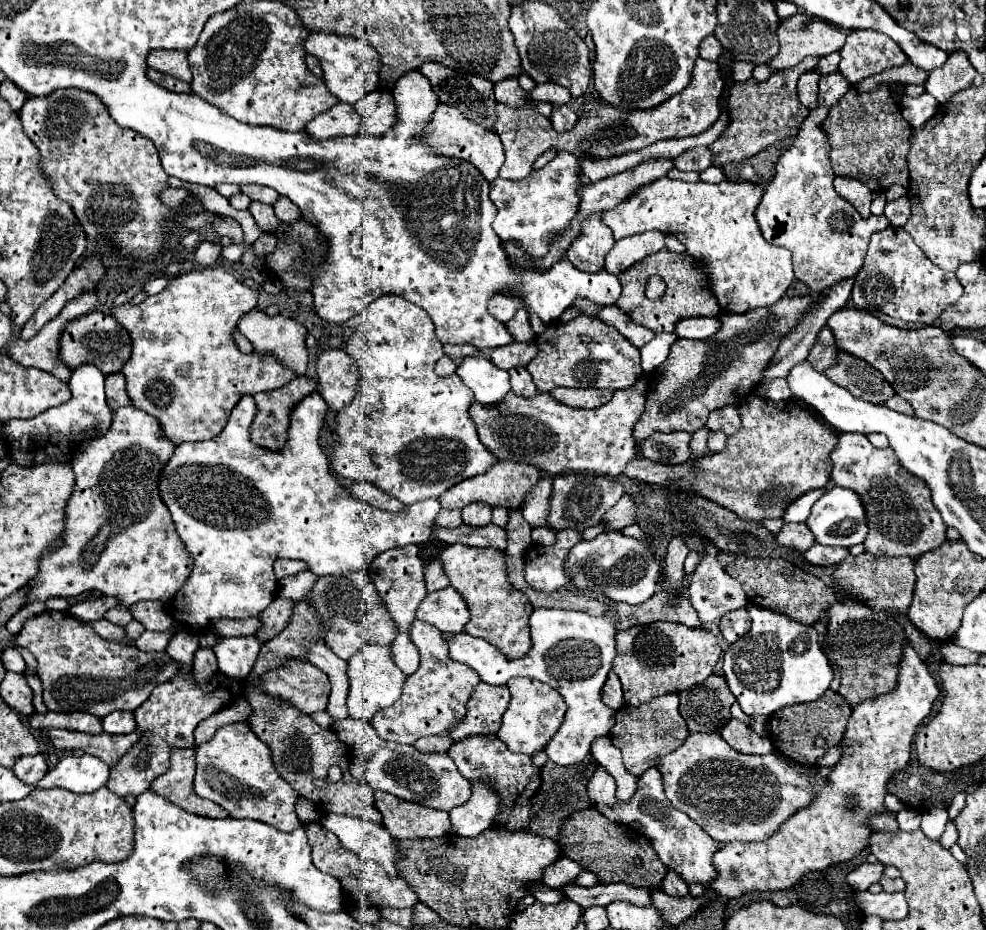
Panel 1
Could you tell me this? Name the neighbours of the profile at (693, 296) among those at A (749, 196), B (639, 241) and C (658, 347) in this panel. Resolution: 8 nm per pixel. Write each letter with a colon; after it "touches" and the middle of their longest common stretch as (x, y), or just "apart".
A: touches (704, 280)
B: touches (641, 259)
C: touches (664, 331)

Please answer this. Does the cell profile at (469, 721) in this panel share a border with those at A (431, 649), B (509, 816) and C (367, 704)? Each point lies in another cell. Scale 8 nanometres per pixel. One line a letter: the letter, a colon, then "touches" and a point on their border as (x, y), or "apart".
A: touches (466, 708)
B: touches (475, 735)
C: apart

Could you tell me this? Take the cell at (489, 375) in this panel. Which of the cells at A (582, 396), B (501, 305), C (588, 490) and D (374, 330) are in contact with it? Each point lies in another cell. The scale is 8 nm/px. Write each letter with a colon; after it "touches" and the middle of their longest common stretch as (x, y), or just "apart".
A: apart
B: apart
C: apart
D: touches (466, 386)

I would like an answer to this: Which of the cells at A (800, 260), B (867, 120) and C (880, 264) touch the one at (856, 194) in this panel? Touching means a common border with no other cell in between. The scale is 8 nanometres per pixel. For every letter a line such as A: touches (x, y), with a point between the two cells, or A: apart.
A: touches (849, 201)
B: touches (857, 180)
C: apart

